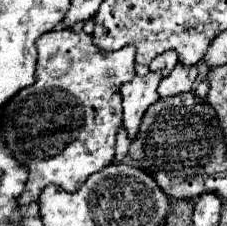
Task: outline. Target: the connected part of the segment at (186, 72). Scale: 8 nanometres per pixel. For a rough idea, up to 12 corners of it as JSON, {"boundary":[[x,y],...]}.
{"boundary":[[175,65],[161,79],[159,95],[185,93],[197,79],[197,65]]}

